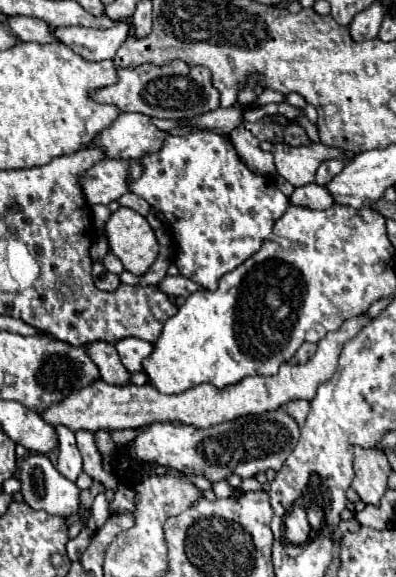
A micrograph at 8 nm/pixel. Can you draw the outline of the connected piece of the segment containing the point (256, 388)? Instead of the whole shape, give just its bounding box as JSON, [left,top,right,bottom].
[42,315,370,431]

